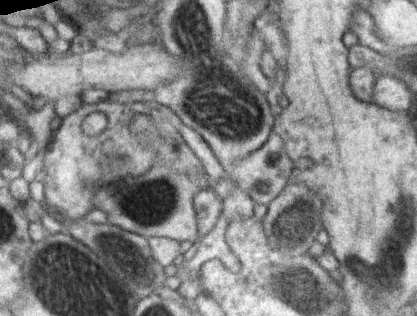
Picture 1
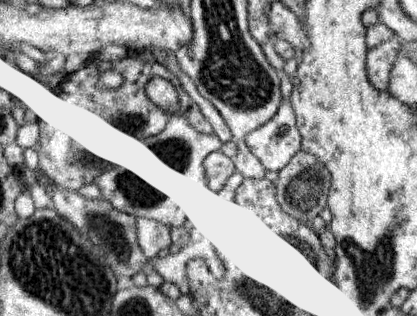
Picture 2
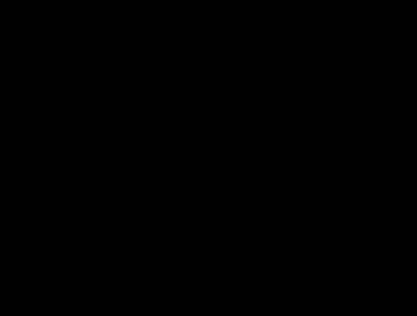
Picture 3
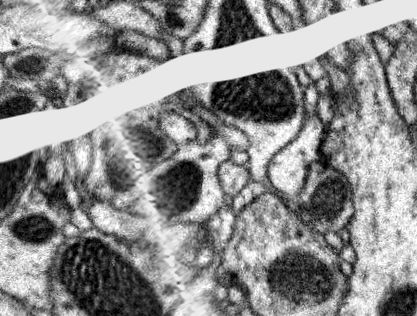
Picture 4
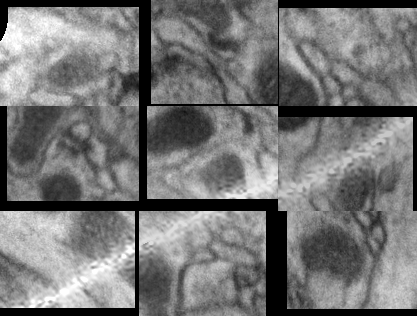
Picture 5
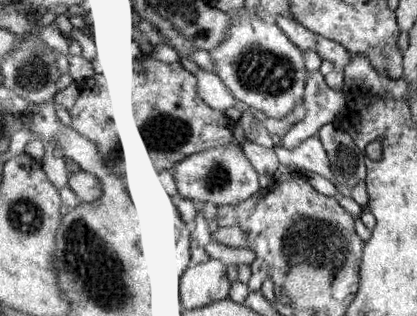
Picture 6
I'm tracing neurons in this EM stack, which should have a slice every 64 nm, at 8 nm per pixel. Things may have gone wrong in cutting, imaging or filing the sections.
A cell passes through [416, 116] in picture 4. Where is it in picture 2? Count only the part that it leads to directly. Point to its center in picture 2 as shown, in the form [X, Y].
[381, 60]

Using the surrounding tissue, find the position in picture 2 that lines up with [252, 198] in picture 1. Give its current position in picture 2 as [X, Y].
[263, 163]

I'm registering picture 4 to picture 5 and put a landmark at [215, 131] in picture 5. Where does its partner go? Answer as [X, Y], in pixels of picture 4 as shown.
[173, 145]

